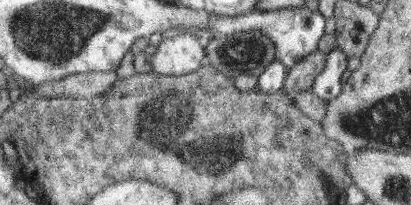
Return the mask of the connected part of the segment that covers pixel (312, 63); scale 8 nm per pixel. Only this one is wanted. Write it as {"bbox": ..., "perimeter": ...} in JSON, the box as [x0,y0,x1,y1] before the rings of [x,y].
{"bbox":[284,50,327,101],"perimeter":[[[318,50],[303,60],[297,67],[291,69],[284,94],[296,101],[298,95],[313,90],[318,75],[324,70],[327,55]]]}

